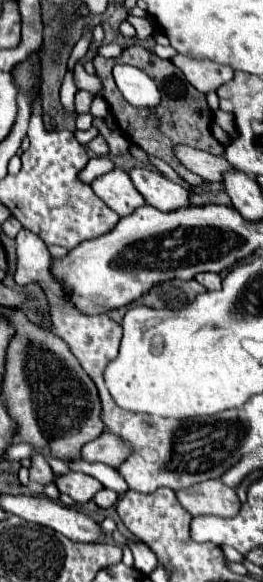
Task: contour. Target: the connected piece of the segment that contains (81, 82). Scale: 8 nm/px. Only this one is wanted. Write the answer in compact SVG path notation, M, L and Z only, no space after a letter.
M76 63L74 67L74 83L78 89L84 89L84 91L90 91L92 95L100 95L102 93L102 83L98 77L94 75L88 75L82 67L82 63Z

